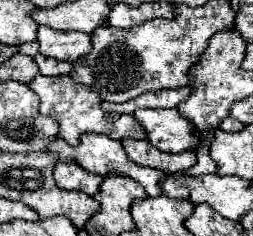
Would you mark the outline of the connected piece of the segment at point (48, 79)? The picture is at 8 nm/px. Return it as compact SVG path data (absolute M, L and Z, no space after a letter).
M37 74L31 82L29 88L37 92L39 96L39 112L45 116L51 116L59 124L59 138L67 140L69 144L79 144L79 136L85 132L95 132L95 134L105 134L109 138L145 138L141 124L133 118L133 114L109 114L103 112L99 92L93 88L87 88L83 84L77 84L71 80L71 76L43 76Z

